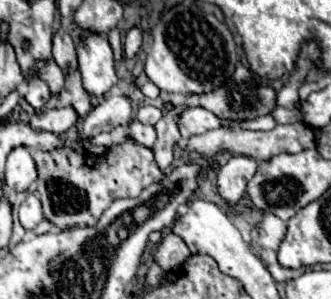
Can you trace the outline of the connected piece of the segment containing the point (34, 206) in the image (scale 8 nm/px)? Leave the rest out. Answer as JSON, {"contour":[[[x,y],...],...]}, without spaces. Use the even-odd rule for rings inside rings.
{"contour":[[[28,194],[26,200],[20,204],[20,222],[26,230],[36,228],[36,224],[42,220],[42,206],[40,200],[34,194]]]}

